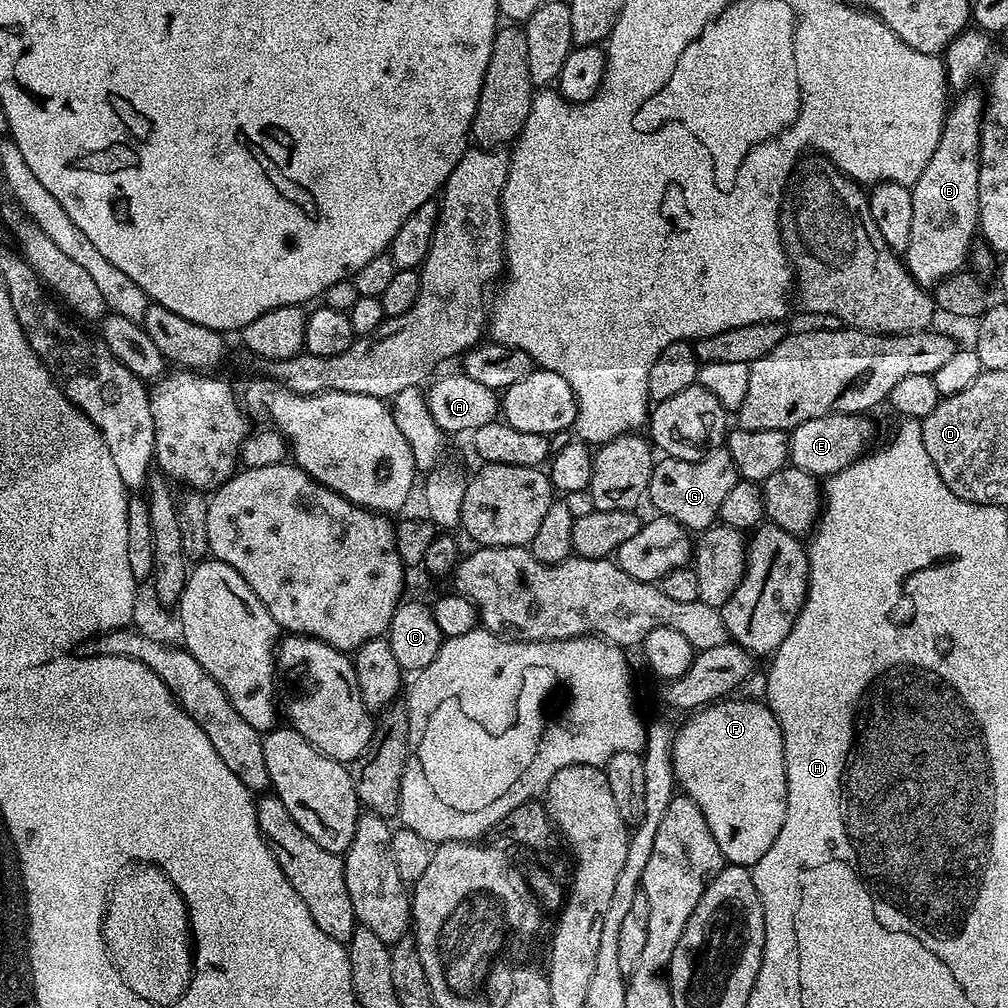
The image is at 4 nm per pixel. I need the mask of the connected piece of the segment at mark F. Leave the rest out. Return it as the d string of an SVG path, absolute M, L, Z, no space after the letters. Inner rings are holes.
M728 698L723 702L717 702L715 704L707 705L699 710L693 711L692 716L685 722L681 728L675 729L672 738L672 775L675 783L678 785L679 791L683 795L689 796L691 800L698 806L698 810L702 810L702 814L706 818L706 826L710 826L710 834L714 834L714 842L718 842L718 850L722 853L728 864L742 864L745 866L751 866L758 862L758 858L762 858L762 854L766 854L766 850L770 850L770 846L774 842L774 838L778 838L778 830L782 830L782 822L786 822L786 806L788 805L788 779L786 778L786 762L784 761L784 731L778 726L778 718L774 718L774 714L769 710L767 703L761 702L760 704L756 700L732 700L736 698Z

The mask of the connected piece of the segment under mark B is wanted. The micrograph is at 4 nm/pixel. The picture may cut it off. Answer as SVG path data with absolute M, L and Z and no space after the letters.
M964 90L947 109L942 134L938 138L938 146L934 146L934 154L930 162L926 162L926 170L918 174L918 182L911 185L914 202L914 219L910 221L910 246L902 253L902 259L910 275L925 290L932 290L936 285L954 275L969 263L973 251L972 239L977 239L980 223L980 195L978 194L978 178L980 177L980 127L984 121L986 96L983 91Z

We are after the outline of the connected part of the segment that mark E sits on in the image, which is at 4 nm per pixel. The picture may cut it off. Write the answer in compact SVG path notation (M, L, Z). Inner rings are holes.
M837 410L830 416L810 418L810 422L802 422L797 428L791 429L788 437L788 459L791 467L806 470L806 474L817 478L827 478L846 470L846 466L865 455L869 447L867 444L872 440L869 417L845 412Z

